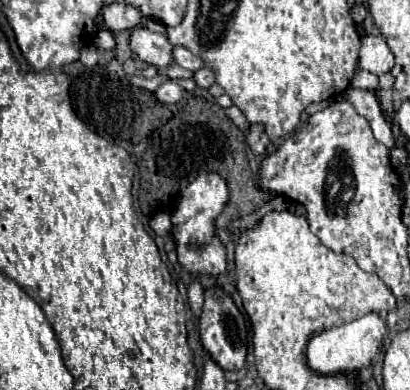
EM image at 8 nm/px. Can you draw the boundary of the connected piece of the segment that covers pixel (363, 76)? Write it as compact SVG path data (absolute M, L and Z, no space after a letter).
M361 69L355 73L351 85L353 85L353 87L359 87L359 89L369 89L369 91L373 91L373 89L379 87L377 77L371 75L371 73L367 73L367 71L361 71Z

